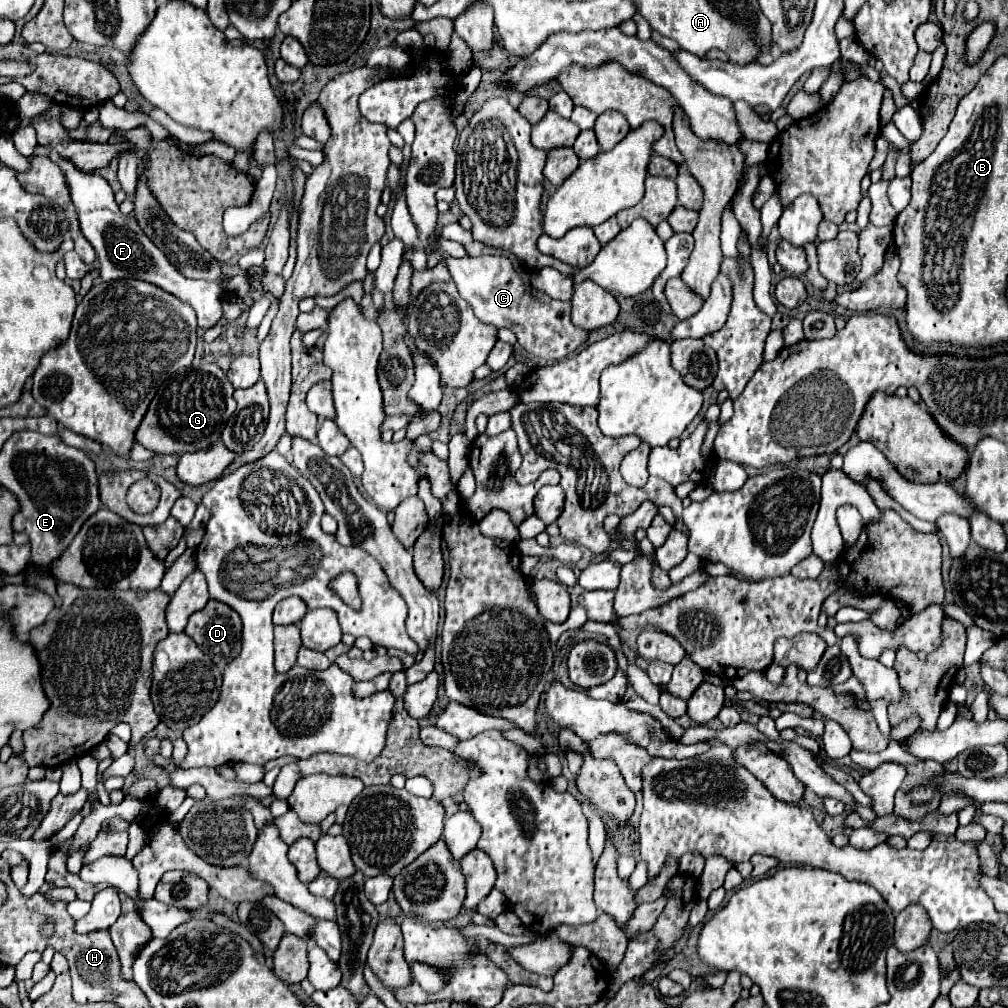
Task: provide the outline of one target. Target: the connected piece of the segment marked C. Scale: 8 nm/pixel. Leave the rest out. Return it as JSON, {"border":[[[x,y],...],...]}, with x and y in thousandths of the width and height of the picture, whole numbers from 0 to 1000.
{"border":[[[476,253],[476,255],[446,255],[437,257],[454,285],[454,291],[470,307],[472,314],[490,324],[504,324],[512,330],[514,340],[530,354],[540,358],[554,358],[571,348],[575,340],[581,338],[583,330],[565,318],[565,301],[546,297],[538,289],[528,289],[522,285],[508,261],[500,253]]]}

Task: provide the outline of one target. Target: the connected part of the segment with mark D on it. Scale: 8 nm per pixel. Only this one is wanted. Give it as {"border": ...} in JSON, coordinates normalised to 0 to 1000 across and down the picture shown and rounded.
{"border":[[[212,594],[187,614],[183,626],[218,664],[236,652],[240,644],[238,610],[224,598]]]}

